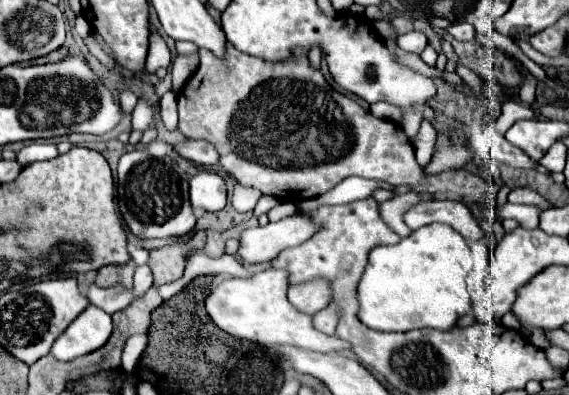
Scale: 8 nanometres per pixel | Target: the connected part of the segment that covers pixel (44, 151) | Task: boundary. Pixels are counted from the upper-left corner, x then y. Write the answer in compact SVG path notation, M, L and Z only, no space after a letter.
M29 144L17 154L17 162L21 166L27 166L31 162L51 160L51 158L57 158L57 156L59 156L59 150L57 150L55 144Z

